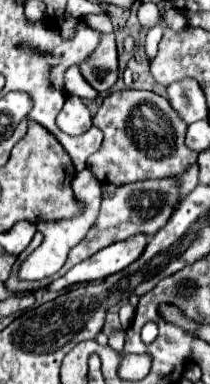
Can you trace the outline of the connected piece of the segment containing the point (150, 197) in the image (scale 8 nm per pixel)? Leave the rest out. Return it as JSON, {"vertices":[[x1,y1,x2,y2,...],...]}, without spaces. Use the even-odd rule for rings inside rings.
{"vertices":[[156,179,154,183,150,183,150,181,128,183,128,185,120,185,120,187,104,183,102,185,102,205,100,205,100,213,98,213,94,225,90,227,88,235,76,247,70,249,68,261,64,263,62,271,58,275,54,275,54,279,62,277,74,265,82,263,84,259,92,257,94,253,98,253,100,249,104,249,116,241,124,241,136,233,154,235,154,231,158,231,158,227,164,227,166,219,170,219,170,211,174,211,174,203,176,203,178,195,180,195,180,189,178,189,176,179]]}

